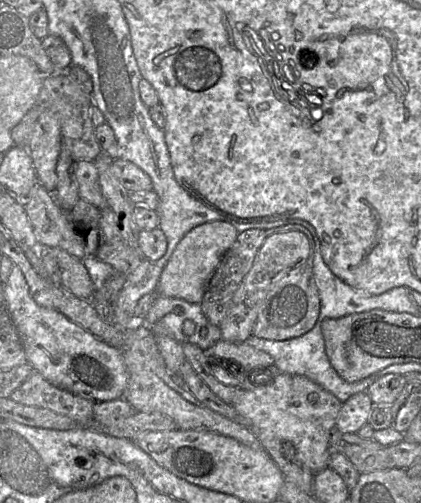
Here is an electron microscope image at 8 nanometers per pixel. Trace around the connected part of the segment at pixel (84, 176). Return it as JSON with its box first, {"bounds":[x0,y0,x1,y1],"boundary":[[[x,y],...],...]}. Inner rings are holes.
{"bounds":[76,161,108,210],"boundary":[[[78,161],[76,168],[79,195],[99,210],[108,207],[99,183],[99,167],[95,161]]]}

